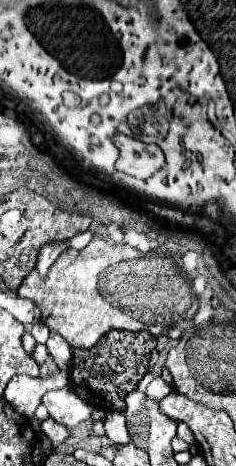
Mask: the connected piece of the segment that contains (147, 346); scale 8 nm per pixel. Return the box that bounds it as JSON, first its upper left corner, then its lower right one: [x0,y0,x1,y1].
[70,329,156,411]

